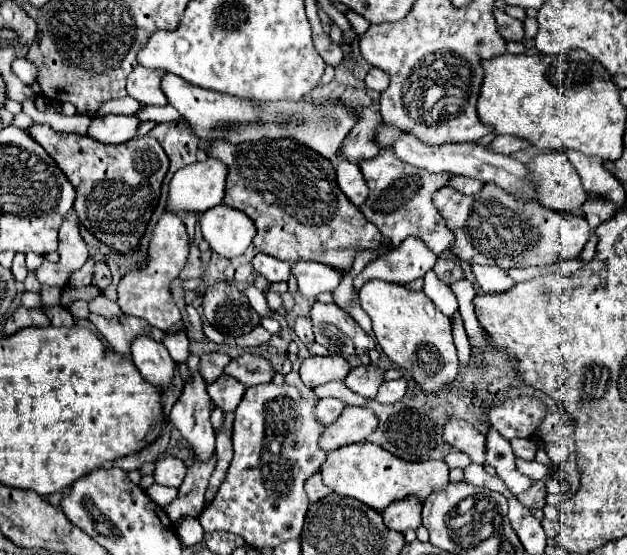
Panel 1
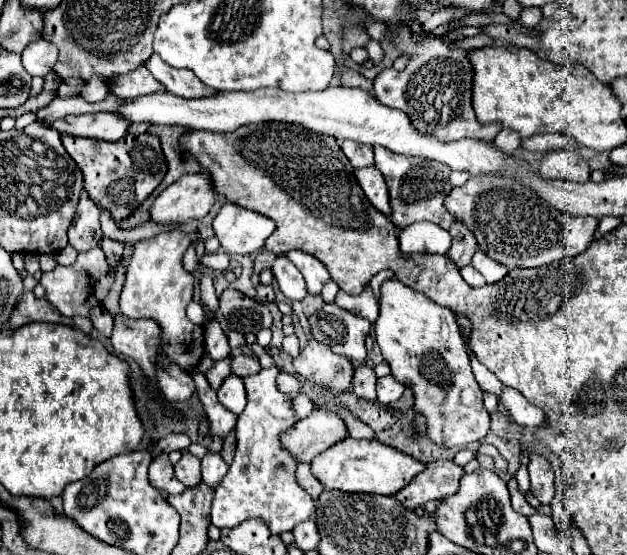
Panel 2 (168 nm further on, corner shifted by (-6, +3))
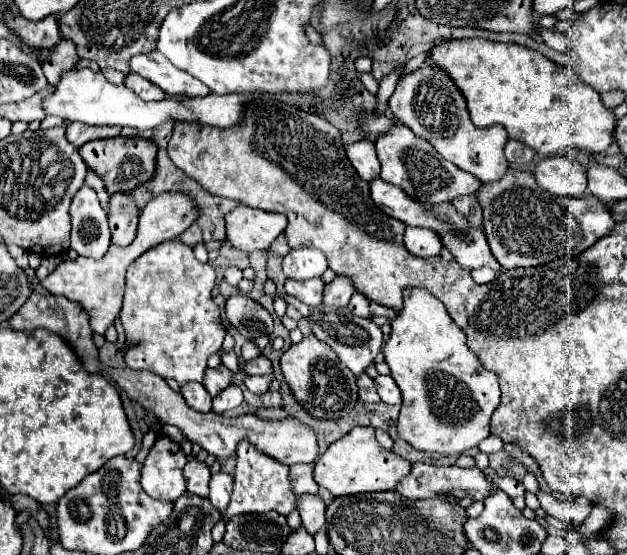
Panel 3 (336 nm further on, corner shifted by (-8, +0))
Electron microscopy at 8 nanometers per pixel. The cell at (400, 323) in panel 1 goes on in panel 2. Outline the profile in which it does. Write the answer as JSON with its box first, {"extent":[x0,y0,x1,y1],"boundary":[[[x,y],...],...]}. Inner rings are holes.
{"extent":[374,278,490,448],"boundary":[[[398,278],[386,280],[380,288],[380,316],[374,324],[376,340],[384,358],[392,368],[392,376],[414,390],[414,410],[426,416],[428,438],[444,448],[464,448],[470,442],[478,442],[490,428],[490,414],[482,404],[482,390],[474,380],[470,358],[466,354],[456,316],[448,308],[432,302],[422,292],[416,292],[402,284]]]}

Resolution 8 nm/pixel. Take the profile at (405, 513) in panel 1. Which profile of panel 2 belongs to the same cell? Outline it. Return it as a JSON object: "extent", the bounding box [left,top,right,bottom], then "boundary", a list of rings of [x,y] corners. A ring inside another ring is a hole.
{"extent":[396,460,464,510],"boundary":[[[438,460],[428,464],[424,472],[420,472],[406,488],[396,492],[396,498],[406,510],[416,510],[430,500],[440,496],[450,496],[458,490],[458,480],[464,474],[462,466],[452,460]]]}

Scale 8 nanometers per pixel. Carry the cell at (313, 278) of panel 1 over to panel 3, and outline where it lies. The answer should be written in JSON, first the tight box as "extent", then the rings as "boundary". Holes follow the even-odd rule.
{"extent":[282,247,328,279],"boundary":[[[312,247],[292,249],[282,261],[282,271],[288,279],[322,277],[322,273],[326,269],[328,269],[328,261],[326,261],[324,253],[316,251]]]}

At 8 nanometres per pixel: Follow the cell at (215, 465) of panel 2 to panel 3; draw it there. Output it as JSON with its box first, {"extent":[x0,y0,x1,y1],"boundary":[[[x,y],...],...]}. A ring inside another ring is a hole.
{"extent":[208,471,232,513],"boundary":[[[224,471],[212,475],[208,499],[210,499],[210,503],[212,503],[220,513],[226,511],[230,495],[232,495],[232,477],[230,477],[228,473],[224,473]]]}

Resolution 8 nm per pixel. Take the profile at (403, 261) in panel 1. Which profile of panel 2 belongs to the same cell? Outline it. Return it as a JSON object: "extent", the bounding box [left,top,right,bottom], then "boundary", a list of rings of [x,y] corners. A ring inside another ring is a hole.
{"extent":[400,222,450,254],"boundary":[[[416,222],[400,232],[400,250],[404,254],[446,254],[450,234],[438,224]]]}

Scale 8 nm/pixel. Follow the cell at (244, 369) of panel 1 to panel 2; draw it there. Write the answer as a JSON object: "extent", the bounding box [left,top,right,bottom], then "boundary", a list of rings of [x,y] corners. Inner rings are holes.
{"extent":[232,356,260,376],"boundary":[[[236,356],[232,358],[232,372],[238,376],[250,376],[250,374],[258,374],[260,372],[260,362],[254,356]]]}

